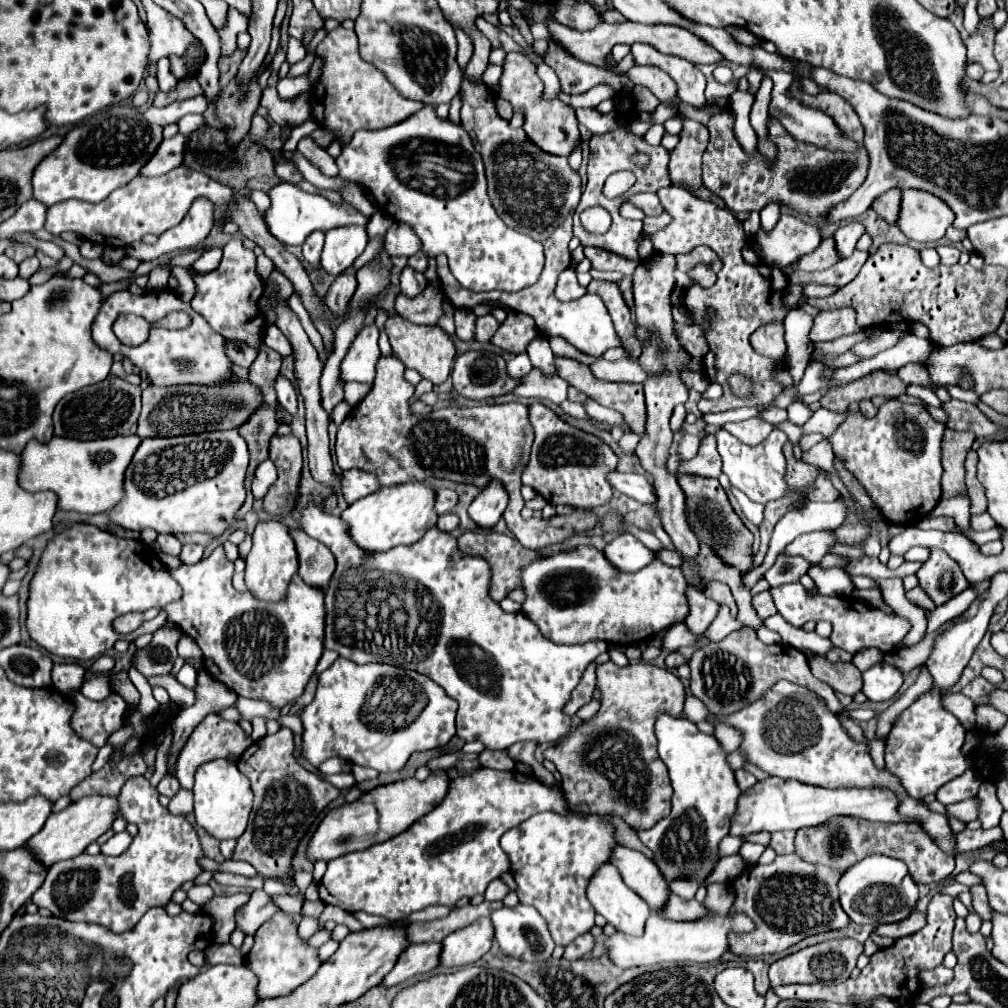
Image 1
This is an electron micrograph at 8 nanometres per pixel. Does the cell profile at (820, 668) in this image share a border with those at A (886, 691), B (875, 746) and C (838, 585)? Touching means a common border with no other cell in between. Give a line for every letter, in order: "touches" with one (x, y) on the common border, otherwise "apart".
A: touches (862, 681)
B: apart
C: apart

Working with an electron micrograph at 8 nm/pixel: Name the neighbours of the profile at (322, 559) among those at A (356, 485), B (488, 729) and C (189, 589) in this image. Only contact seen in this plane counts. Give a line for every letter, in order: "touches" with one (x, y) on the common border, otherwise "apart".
A: apart
B: touches (329, 551)
C: touches (308, 583)

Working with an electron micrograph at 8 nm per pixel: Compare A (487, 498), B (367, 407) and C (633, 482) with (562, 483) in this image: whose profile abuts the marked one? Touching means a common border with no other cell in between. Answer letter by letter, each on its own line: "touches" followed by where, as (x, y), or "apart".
A: apart
B: touches (533, 432)
C: touches (608, 481)

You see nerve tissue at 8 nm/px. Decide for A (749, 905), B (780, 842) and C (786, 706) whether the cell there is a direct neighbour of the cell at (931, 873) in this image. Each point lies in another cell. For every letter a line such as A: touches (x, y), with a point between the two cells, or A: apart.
A: touches (817, 863)
B: touches (794, 841)
C: touches (934, 840)

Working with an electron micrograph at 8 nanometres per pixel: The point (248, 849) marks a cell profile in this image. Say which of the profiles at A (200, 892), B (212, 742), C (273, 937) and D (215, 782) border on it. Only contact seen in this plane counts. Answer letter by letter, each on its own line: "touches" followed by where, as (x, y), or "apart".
A: apart
B: touches (246, 749)
C: apart
D: touches (252, 799)

